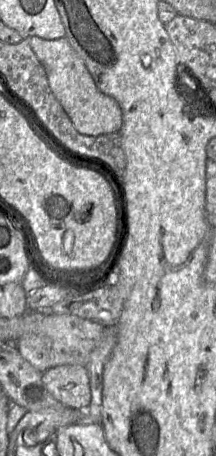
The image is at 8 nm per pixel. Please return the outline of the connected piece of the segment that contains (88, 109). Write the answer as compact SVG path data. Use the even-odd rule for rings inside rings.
M38 36L23 38L28 38L30 47L45 69L54 96L78 132L91 136L119 132L122 110L118 102L98 89L83 60L65 36L53 40Z

